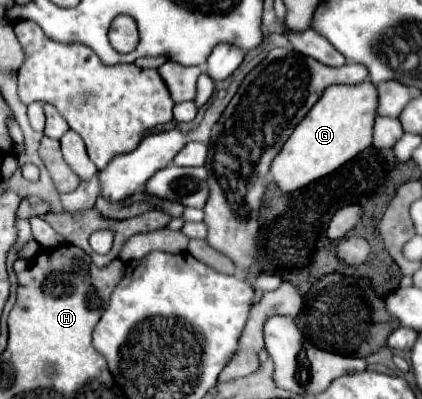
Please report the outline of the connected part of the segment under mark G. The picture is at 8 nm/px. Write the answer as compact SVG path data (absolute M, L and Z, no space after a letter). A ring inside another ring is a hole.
M370 80L354 86L328 86L320 102L296 126L282 152L274 158L270 176L282 192L294 192L310 182L338 170L372 144L372 126L376 120L378 94Z

